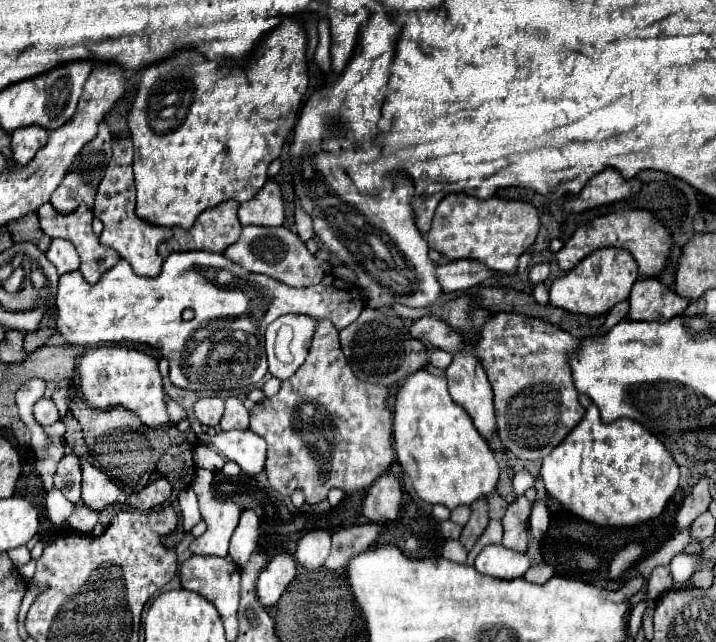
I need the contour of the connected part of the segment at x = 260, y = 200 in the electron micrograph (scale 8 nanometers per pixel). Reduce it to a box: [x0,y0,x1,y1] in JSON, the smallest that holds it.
[238,179,284,227]

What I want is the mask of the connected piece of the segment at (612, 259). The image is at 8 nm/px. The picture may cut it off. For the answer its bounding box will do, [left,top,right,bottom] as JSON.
[550,247,638,315]

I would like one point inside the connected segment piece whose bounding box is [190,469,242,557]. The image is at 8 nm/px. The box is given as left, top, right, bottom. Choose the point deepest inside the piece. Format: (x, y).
(222, 517)

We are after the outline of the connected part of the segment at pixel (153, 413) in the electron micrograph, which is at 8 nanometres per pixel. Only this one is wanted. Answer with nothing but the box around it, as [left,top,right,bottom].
[76,345,170,427]

